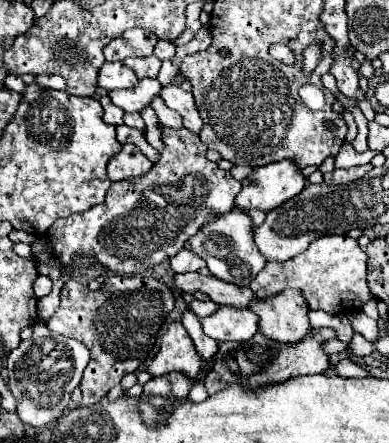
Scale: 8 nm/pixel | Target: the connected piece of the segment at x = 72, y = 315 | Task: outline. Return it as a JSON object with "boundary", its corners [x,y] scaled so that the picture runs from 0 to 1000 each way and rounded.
{"boundary":[[[293,619],[272,628],[262,650],[247,659],[237,659],[226,646],[211,646],[206,637],[170,637],[159,646],[154,695],[118,727],[118,736],[134,749],[195,763],[216,772],[221,786],[231,786],[231,817],[206,862],[211,916],[257,907],[288,871],[370,822],[386,790],[396,786],[401,754],[442,695],[442,659],[427,641],[396,628]]]}

